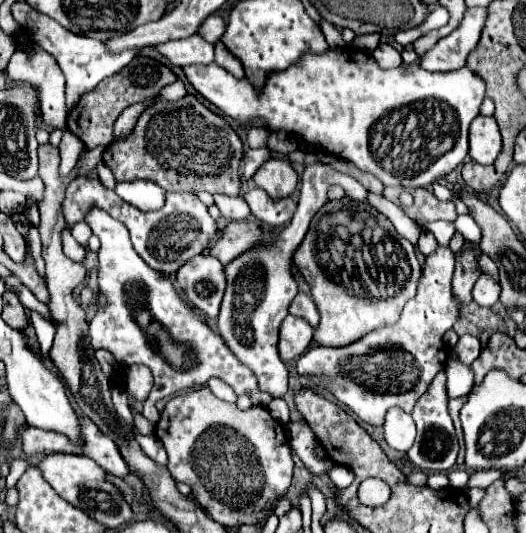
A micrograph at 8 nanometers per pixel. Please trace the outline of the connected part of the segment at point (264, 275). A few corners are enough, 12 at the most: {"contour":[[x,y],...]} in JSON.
{"contour":[[306,163],[298,209],[274,239],[226,265],[216,329],[272,397],[288,391],[278,327],[298,295],[290,269],[332,185],[368,191]]}

